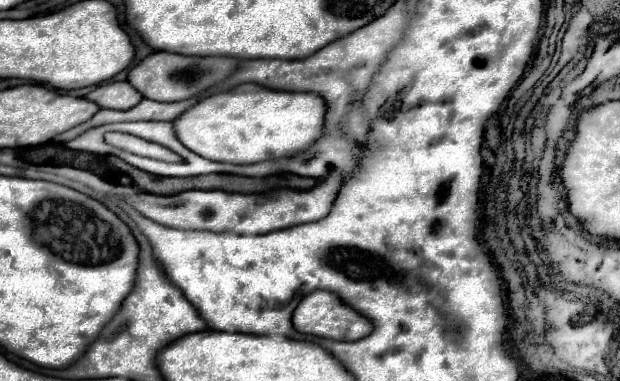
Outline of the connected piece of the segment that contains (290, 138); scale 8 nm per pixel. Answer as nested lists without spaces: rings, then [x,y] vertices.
[[[240,84],[228,92],[220,92],[200,100],[196,106],[174,120],[174,130],[178,140],[202,158],[228,164],[258,164],[296,156],[298,152],[316,144],[324,130],[326,110],[328,108],[324,100],[314,92],[280,92],[262,88],[260,84]]]

